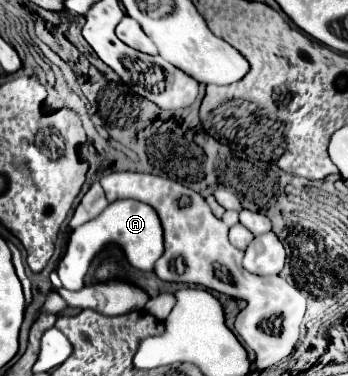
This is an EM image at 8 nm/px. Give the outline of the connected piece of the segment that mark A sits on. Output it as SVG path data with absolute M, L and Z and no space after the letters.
M116 200L108 204L108 208L98 218L94 218L84 226L78 226L70 234L68 250L58 264L58 278L62 280L62 286L66 290L80 290L84 286L84 278L88 274L90 262L106 244L118 244L124 250L130 266L134 266L136 270L152 270L154 262L164 252L162 226L156 210L138 200Z

